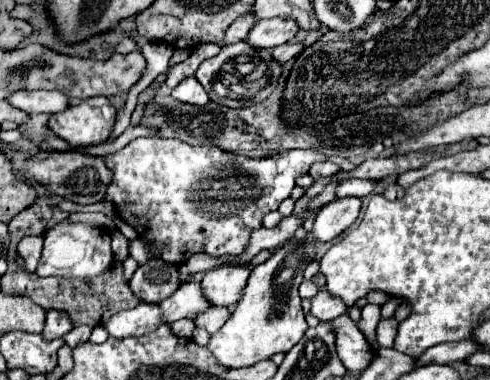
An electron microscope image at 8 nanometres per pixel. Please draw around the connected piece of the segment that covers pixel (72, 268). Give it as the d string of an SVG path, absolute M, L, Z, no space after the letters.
M61 220L45 232L45 246L39 258L37 276L63 276L63 278L93 278L105 272L113 262L111 236L103 228L95 228L81 222Z

